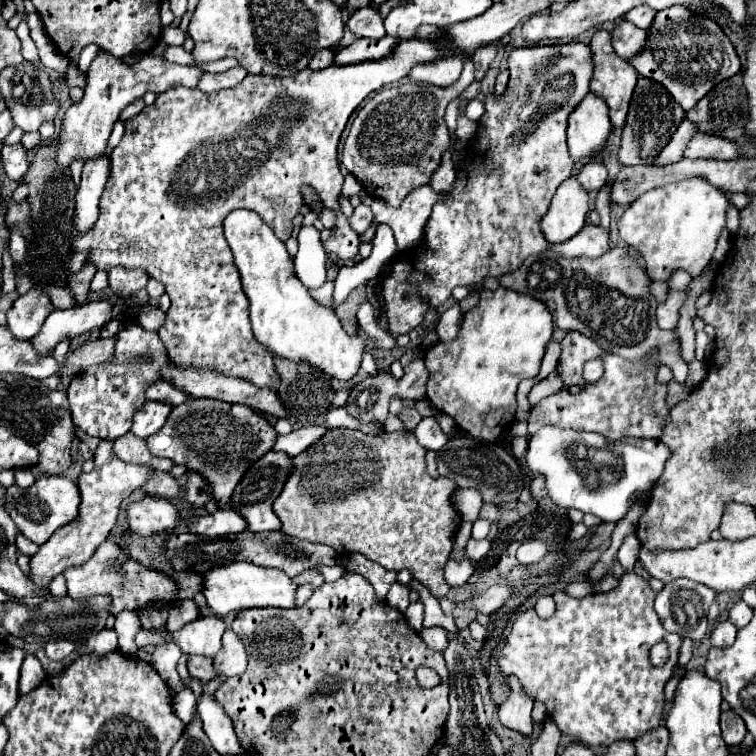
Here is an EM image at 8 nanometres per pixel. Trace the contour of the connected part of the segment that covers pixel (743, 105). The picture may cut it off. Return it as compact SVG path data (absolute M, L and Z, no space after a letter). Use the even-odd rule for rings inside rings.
M735 74L733 78L727 78L713 86L713 90L703 96L695 108L685 112L685 118L693 122L699 132L721 136L727 140L737 140L743 136L743 128L749 120L749 108L747 108L747 90L743 88L743 74Z

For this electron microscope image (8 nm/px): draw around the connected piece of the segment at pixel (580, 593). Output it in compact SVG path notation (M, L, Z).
M573 582L565 588L565 594L573 596L573 598L583 598L583 596L591 594L591 586L587 582Z

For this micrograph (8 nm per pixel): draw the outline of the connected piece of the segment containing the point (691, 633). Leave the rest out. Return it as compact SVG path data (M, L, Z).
M679 578L679 580L665 584L665 588L657 594L655 610L657 610L663 626L669 632L675 632L681 638L691 638L691 640L699 642L707 632L707 610L713 600L715 600L715 592L711 588L707 588L705 584L699 584L699 582L687 580L687 578Z

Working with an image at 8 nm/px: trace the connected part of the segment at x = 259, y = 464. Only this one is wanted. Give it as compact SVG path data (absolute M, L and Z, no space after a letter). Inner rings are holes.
M269 452L267 456L263 456L263 460L257 460L247 470L247 476L243 476L243 480L239 482L239 486L235 490L235 496L231 500L231 508L245 516L251 532L281 530L281 520L273 512L273 502L283 492L283 486L293 470L295 470L295 464L293 464L291 456L285 452Z

